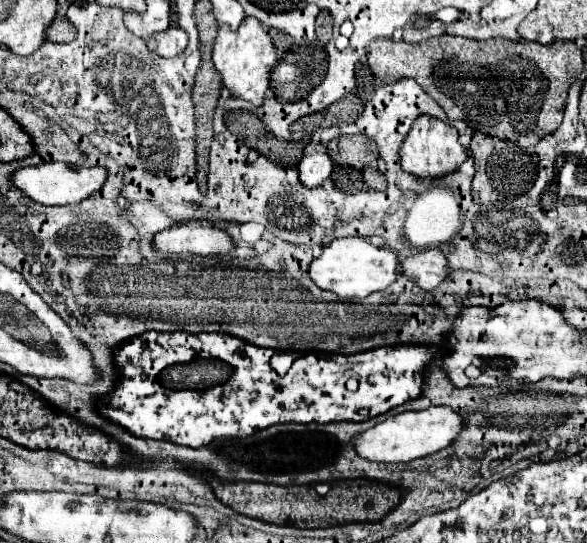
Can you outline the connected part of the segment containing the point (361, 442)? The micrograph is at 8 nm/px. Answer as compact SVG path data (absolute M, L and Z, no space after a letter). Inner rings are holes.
M429 407L423 411L405 411L391 415L371 429L365 429L353 439L359 457L377 463L411 463L435 451L449 447L463 429L463 419L451 407Z

